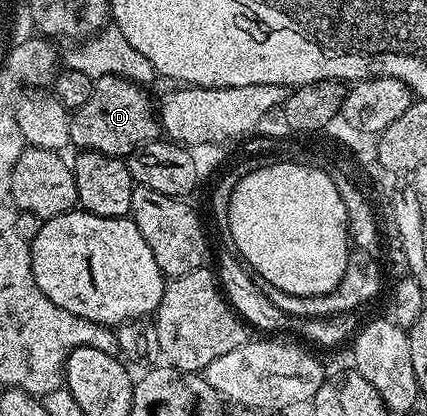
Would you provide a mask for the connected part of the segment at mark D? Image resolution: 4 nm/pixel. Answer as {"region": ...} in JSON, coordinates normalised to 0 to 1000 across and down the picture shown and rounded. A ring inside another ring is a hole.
{"region":[[[237,185],[220,192],[213,238],[204,238],[204,248],[187,252],[169,274],[162,293],[164,341],[173,351],[180,346],[178,356],[190,363],[220,358],[225,368],[293,382],[319,358],[370,337],[382,313],[370,274],[363,269],[363,243],[356,243],[337,219],[342,216],[328,202],[307,197],[293,185]]]}

